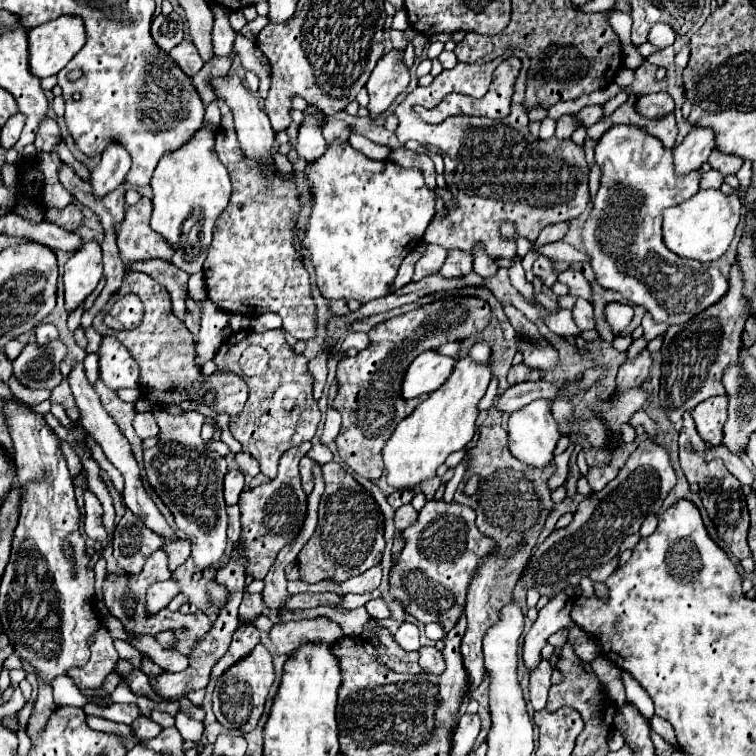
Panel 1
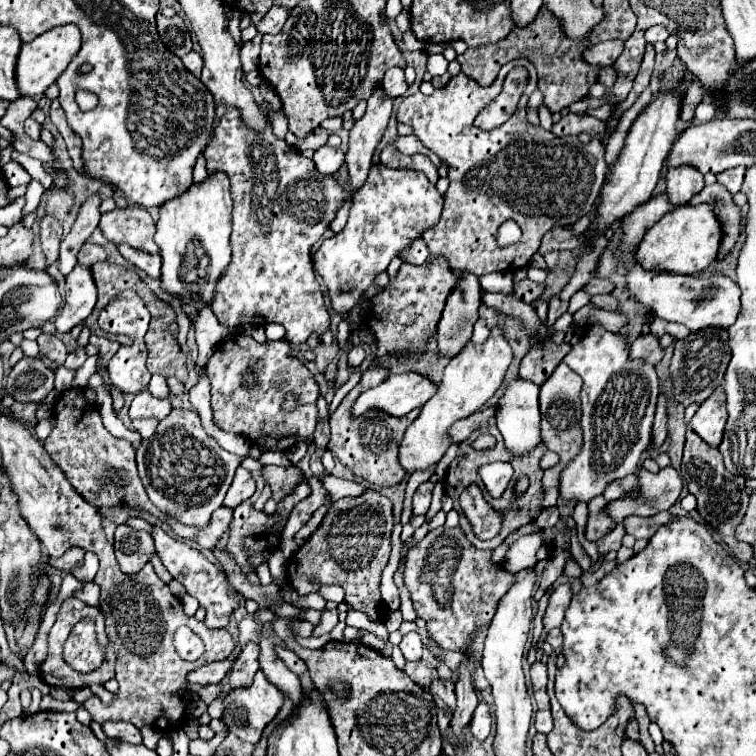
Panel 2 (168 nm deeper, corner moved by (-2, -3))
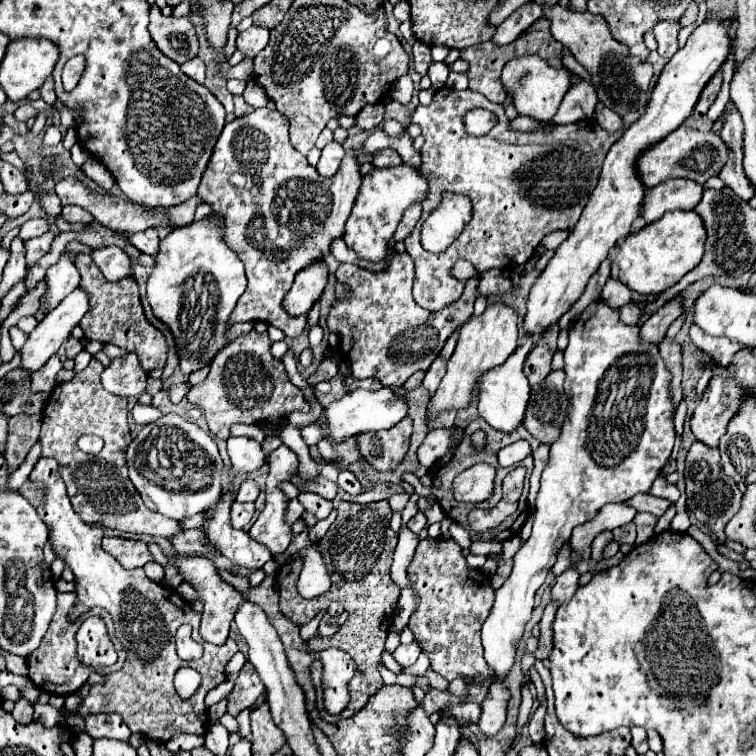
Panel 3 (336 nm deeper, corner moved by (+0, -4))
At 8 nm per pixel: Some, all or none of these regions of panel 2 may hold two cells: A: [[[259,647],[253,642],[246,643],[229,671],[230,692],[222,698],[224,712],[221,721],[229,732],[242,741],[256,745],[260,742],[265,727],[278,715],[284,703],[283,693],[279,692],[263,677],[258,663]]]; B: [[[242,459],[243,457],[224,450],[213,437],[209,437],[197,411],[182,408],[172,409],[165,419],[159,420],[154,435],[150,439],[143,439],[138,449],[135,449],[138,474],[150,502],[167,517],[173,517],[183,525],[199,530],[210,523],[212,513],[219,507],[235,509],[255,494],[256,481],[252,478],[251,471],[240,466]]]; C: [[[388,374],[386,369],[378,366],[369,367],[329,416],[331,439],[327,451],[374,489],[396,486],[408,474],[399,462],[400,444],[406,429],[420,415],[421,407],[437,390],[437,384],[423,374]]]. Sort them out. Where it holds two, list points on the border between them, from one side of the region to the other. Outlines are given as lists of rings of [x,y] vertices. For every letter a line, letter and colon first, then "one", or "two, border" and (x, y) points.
A: two, border (259, 670), (248, 687), (231, 689)
B: two, border (240, 466), (233, 474), (233, 478), (221, 502), (222, 505)
C: two, border (387, 375), (353, 400), (350, 414), (360, 416), (372, 410), (403, 416), (420, 408)

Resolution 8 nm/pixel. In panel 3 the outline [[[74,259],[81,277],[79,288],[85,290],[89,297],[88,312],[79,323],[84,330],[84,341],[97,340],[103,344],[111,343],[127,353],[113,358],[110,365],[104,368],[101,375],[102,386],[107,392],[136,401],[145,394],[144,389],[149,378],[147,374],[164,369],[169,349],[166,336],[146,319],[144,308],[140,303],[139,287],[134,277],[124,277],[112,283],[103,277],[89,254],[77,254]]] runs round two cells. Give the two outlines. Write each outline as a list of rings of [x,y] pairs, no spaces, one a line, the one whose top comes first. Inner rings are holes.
[[[77,254],[75,266],[80,274],[79,288],[85,290],[89,297],[88,312],[80,319],[84,333],[84,341],[97,340],[100,343],[118,346],[126,353],[137,354],[142,369],[146,373],[164,369],[168,358],[166,336],[155,328],[144,315],[144,308],[140,303],[137,281],[134,277],[124,277],[116,283],[109,282],[103,277],[96,263],[91,261],[89,254]]]
[[[127,353],[112,359],[104,368],[101,381],[107,392],[136,401],[145,394],[148,373],[142,369],[137,354]]]

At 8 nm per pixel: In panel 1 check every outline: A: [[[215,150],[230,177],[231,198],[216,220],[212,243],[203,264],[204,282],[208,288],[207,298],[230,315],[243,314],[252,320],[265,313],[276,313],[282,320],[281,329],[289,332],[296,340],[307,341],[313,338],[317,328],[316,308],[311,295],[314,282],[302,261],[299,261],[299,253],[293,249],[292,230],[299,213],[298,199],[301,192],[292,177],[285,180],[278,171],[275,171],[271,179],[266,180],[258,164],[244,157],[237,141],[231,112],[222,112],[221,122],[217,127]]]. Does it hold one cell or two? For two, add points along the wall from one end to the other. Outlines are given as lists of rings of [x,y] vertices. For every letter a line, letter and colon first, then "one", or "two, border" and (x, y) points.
A: one

